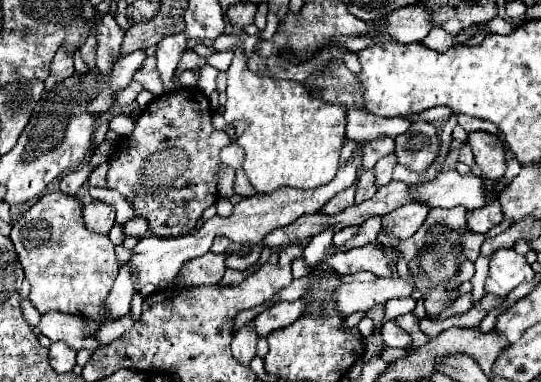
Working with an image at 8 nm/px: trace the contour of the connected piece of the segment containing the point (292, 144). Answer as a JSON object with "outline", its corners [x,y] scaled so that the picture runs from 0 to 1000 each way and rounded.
{"outline":[[[453,84],[409,89],[397,99],[397,131],[431,126],[434,152],[420,183],[420,272],[412,309],[420,319],[460,314],[457,340],[438,361],[453,393],[449,445],[479,508],[497,508],[516,487],[586,492],[616,471],[627,440],[627,403],[638,366],[638,293],[630,272],[608,272],[571,246],[553,215],[479,199],[457,178],[449,131]]]}

